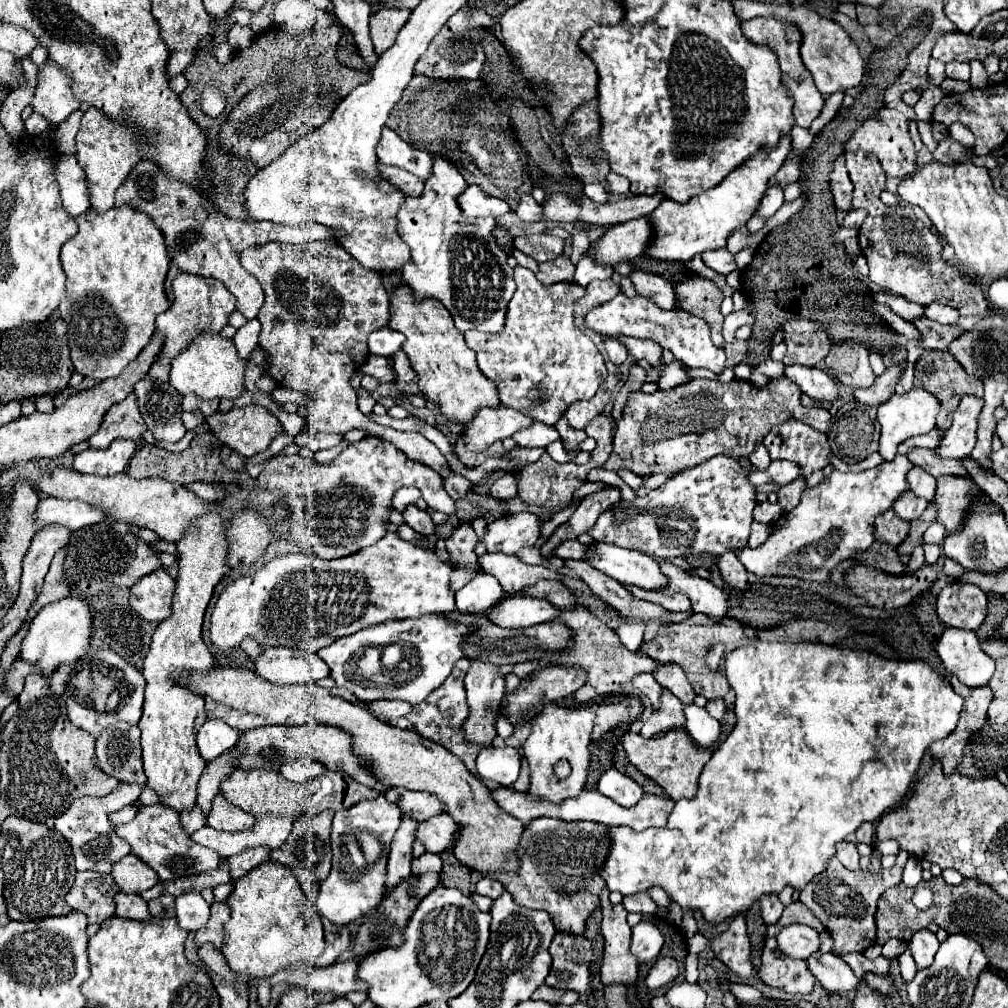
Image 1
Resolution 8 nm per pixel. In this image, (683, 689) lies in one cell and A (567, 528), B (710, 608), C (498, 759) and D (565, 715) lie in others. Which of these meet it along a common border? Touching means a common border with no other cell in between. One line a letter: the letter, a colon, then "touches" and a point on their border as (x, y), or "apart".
A: apart
B: apart
C: apart
D: apart

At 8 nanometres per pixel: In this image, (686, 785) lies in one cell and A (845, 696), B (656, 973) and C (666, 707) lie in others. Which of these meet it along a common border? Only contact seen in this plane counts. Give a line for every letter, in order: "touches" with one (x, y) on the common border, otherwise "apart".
A: touches (698, 779)
B: apart
C: touches (660, 733)

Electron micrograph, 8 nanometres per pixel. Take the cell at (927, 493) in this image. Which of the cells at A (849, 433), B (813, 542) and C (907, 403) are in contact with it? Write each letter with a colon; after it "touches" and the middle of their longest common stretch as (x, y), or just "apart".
A: apart
B: touches (906, 478)
C: apart

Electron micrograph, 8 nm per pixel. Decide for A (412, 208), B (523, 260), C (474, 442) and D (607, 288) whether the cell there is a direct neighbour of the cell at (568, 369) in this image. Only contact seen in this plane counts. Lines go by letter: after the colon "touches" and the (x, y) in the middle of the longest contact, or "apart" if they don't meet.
A: touches (505, 314)
B: touches (527, 268)
C: touches (519, 411)
D: touches (578, 299)

